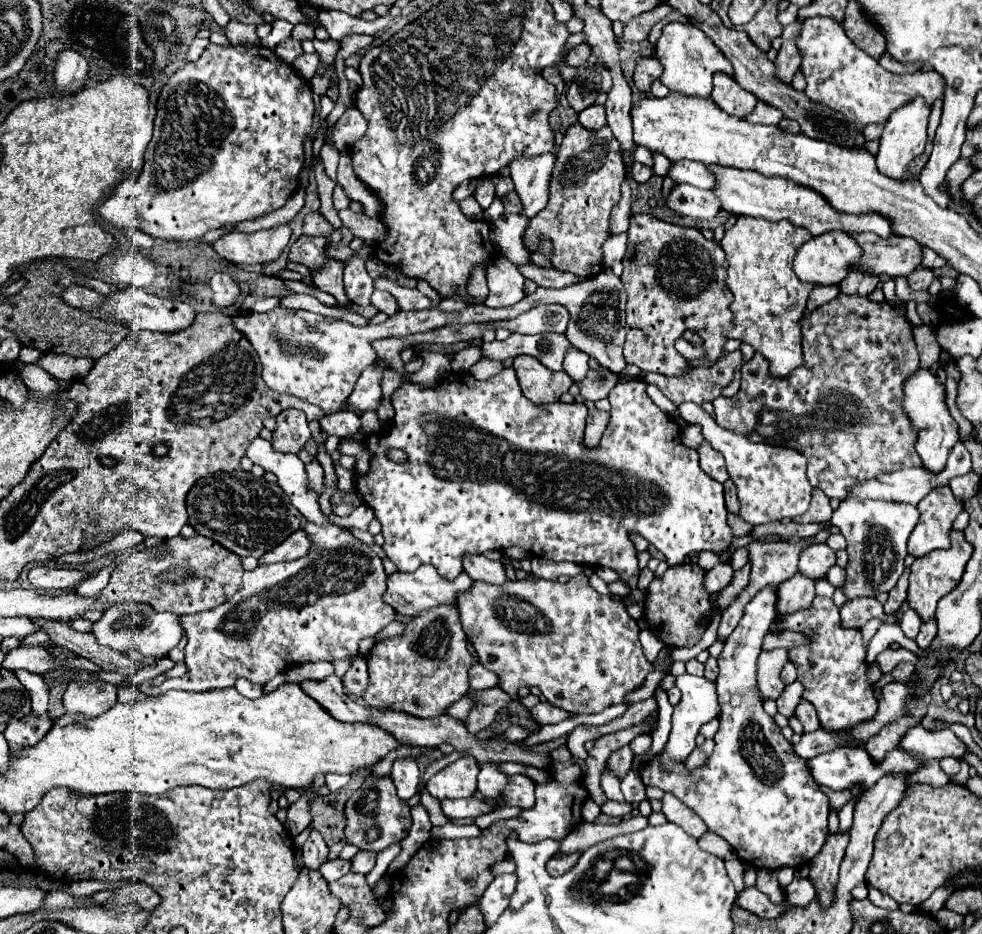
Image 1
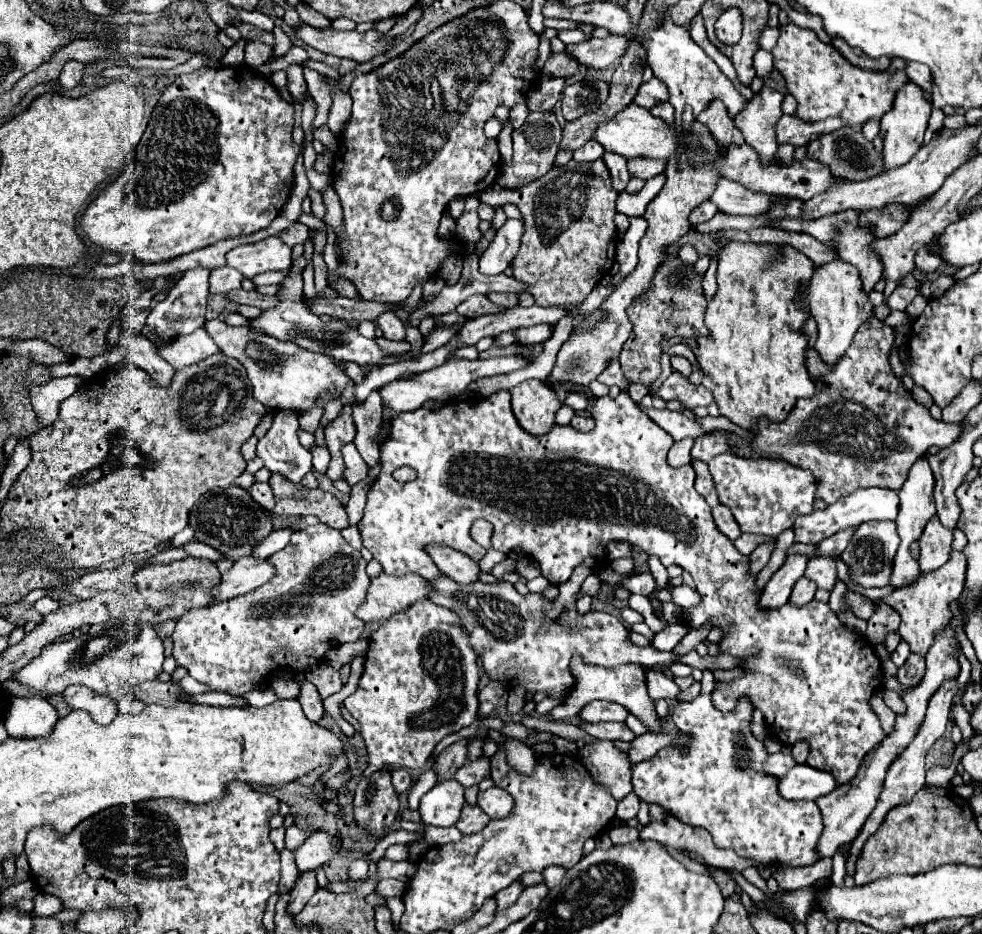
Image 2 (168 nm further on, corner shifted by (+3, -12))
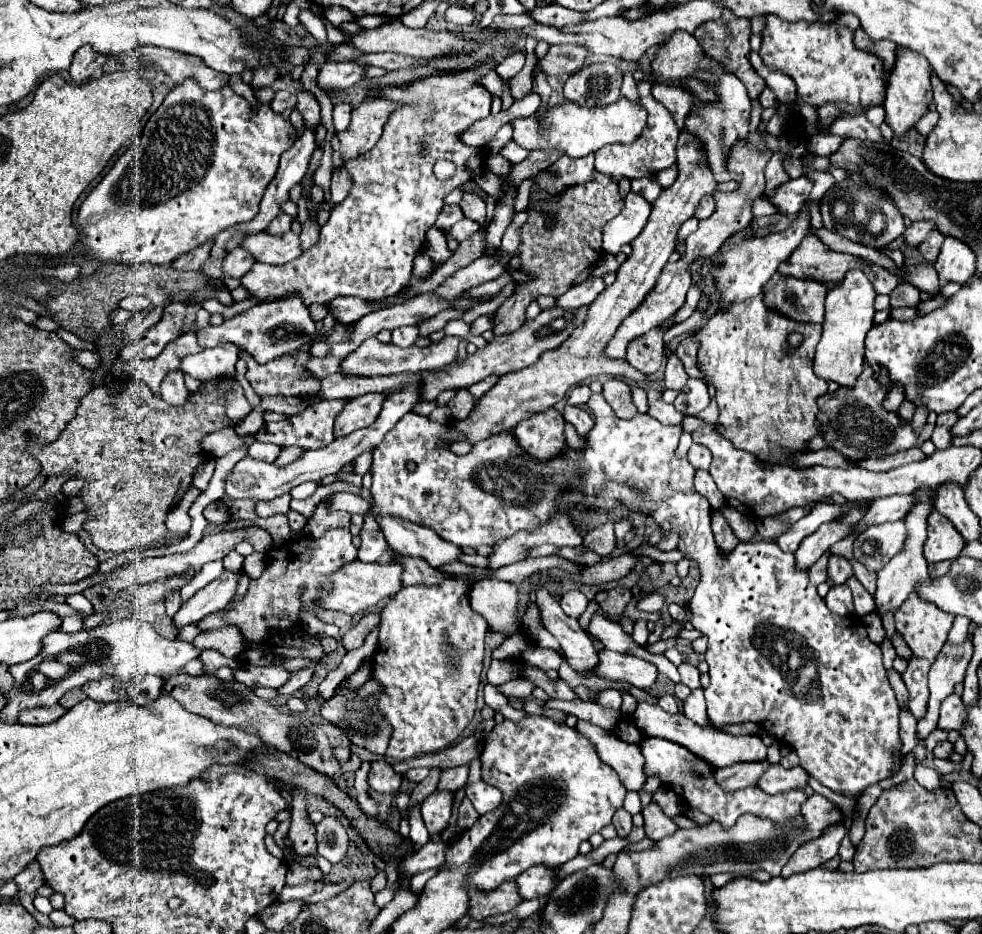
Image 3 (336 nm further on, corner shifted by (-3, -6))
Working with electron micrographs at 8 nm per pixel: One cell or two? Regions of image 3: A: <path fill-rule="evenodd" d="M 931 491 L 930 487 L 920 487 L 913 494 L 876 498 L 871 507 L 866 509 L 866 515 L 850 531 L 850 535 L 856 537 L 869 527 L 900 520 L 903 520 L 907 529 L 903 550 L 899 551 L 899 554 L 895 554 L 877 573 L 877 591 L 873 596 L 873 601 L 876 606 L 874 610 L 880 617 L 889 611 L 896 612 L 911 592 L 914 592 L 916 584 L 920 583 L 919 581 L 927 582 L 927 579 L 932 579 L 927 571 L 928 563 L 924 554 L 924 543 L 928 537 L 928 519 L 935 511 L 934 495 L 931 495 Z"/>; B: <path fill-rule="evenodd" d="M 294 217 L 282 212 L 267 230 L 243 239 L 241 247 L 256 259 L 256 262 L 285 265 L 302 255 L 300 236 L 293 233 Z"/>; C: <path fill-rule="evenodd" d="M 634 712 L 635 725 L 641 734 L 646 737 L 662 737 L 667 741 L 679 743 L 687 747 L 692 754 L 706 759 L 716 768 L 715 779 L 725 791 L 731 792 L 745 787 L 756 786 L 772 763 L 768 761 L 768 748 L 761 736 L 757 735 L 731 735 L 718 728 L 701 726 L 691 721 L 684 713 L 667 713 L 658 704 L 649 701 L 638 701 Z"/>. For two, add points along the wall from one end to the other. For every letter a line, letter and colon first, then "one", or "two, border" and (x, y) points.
A: two, border (912, 494), (913, 501), (910, 509), (902, 519)
B: two, border (265, 230), (275, 235), (282, 234), (288, 230), (291, 231)
C: two, border (766, 758), (761, 761), (739, 761), (728, 766), (716, 768)

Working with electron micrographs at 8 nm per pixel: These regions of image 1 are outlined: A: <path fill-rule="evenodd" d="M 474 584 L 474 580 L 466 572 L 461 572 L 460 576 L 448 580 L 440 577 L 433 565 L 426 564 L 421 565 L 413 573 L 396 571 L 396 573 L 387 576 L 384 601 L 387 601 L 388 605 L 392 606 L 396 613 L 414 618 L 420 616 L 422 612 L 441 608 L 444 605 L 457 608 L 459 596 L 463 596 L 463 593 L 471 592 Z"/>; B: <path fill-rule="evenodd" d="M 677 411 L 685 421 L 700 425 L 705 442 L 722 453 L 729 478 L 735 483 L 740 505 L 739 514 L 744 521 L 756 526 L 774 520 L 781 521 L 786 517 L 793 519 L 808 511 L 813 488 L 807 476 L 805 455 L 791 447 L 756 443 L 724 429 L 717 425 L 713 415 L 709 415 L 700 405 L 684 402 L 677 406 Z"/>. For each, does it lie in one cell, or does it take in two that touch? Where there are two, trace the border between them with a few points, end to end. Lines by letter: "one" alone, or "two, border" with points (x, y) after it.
A: one
B: one

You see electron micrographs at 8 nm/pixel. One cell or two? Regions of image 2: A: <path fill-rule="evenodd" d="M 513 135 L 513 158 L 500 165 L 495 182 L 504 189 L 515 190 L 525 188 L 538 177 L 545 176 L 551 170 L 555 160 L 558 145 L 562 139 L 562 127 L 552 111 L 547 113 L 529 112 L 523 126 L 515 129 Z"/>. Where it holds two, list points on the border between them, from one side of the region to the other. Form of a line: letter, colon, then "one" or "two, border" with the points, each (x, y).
A: one

